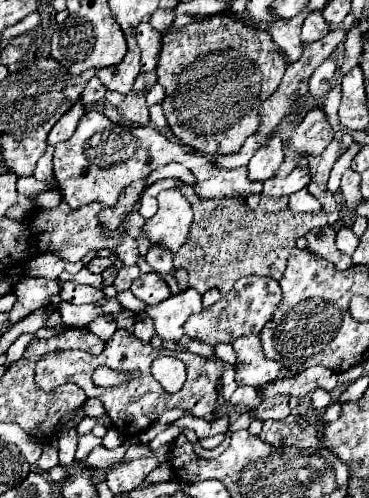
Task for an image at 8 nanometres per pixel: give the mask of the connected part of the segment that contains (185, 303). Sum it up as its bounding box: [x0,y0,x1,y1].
[147,287,201,341]

